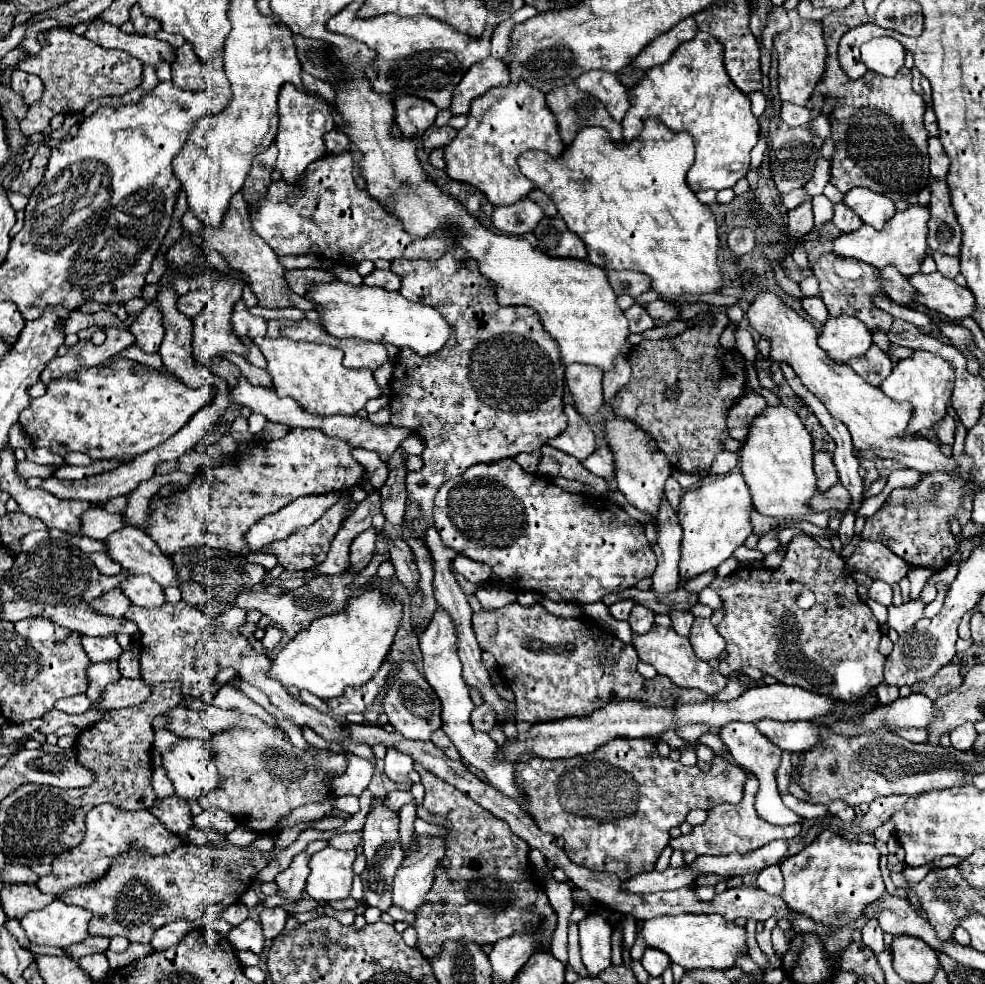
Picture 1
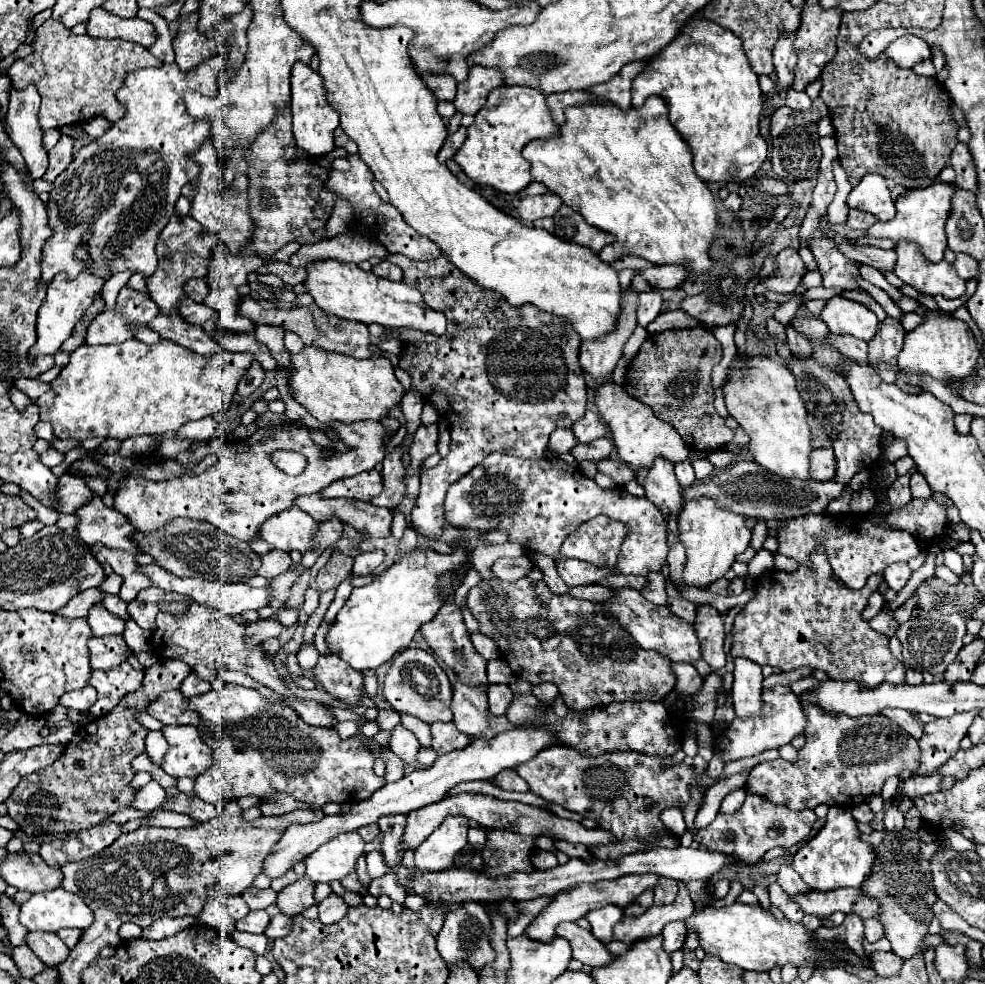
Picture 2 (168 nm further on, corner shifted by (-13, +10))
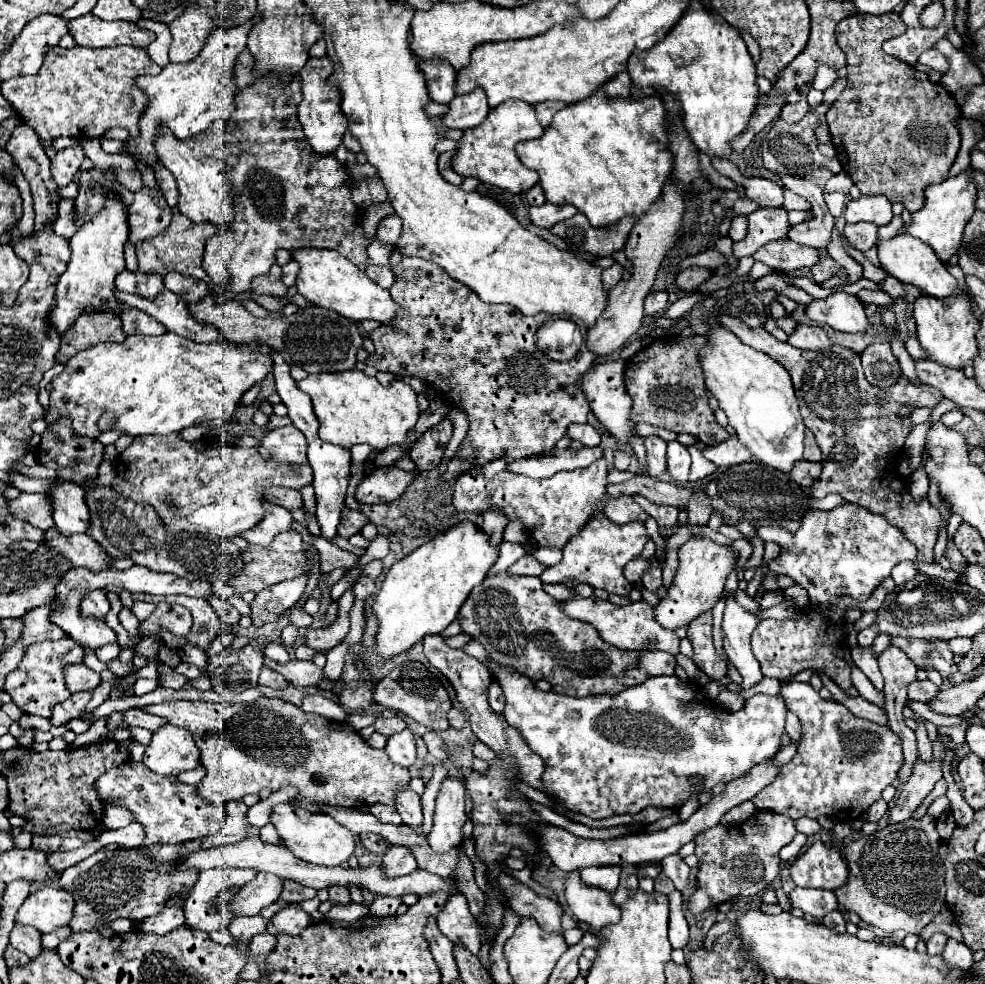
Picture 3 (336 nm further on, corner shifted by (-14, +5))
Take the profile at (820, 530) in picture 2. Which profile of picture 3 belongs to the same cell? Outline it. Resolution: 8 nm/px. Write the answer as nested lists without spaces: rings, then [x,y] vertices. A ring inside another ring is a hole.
[[[844,502],[830,512],[810,510],[796,532],[762,524],[756,528],[756,534],[762,540],[776,542],[782,550],[768,562],[768,570],[790,576],[808,590],[812,602],[820,604],[832,604],[842,594],[866,600],[872,590],[890,576],[898,562],[916,558],[916,546],[904,538],[904,532],[898,526],[890,524],[880,514],[872,514],[850,502]]]

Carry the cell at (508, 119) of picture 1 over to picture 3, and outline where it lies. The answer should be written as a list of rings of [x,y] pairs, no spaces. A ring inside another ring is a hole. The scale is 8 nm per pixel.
[[[506,100],[500,106],[492,108],[486,120],[464,132],[458,142],[458,152],[452,158],[452,168],[460,176],[474,176],[484,184],[498,186],[512,194],[520,194],[530,190],[538,182],[538,174],[526,168],[516,156],[516,144],[532,138],[540,138],[544,134],[542,124],[536,120],[536,108],[522,100]]]

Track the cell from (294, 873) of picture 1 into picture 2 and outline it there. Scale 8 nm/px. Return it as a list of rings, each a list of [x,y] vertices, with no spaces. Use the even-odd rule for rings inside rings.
[[[301,877],[277,893],[277,907],[287,917],[299,915],[311,905],[315,905],[315,897],[313,897],[313,885],[309,877]]]

